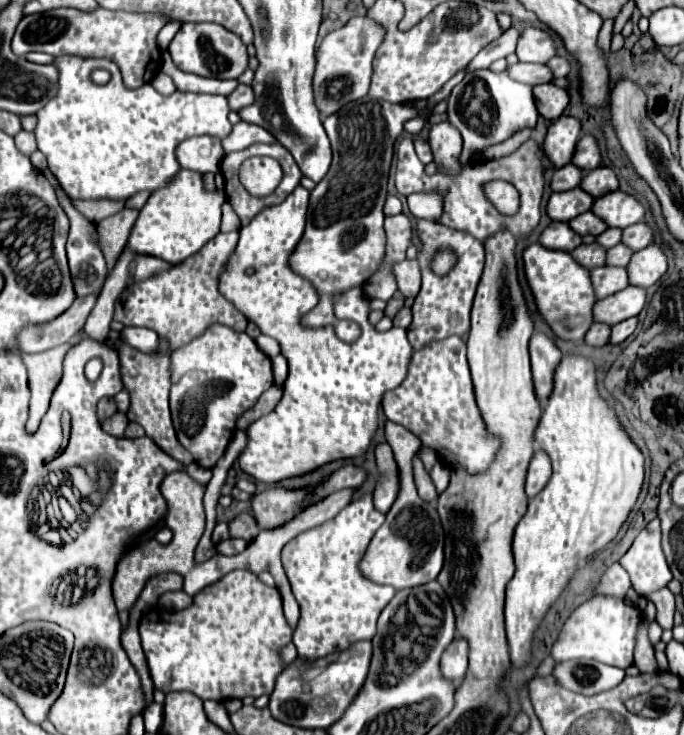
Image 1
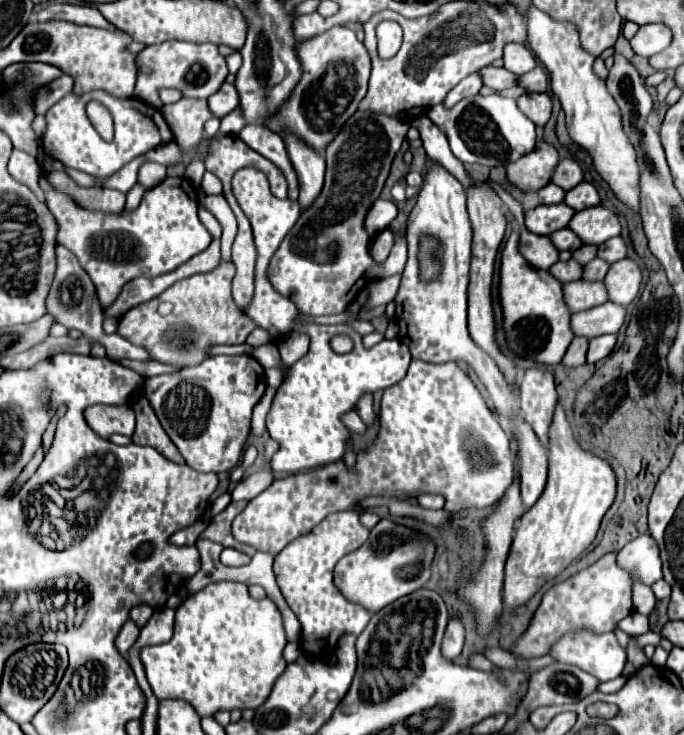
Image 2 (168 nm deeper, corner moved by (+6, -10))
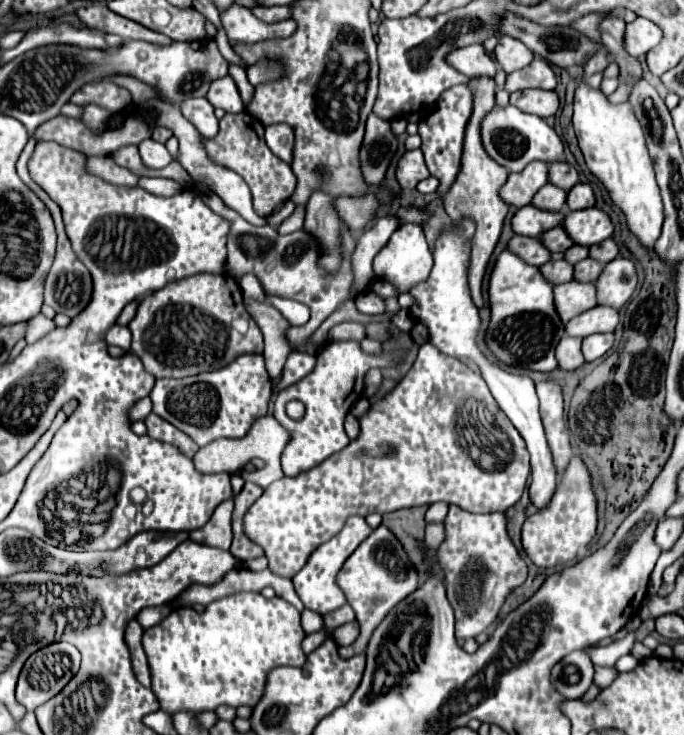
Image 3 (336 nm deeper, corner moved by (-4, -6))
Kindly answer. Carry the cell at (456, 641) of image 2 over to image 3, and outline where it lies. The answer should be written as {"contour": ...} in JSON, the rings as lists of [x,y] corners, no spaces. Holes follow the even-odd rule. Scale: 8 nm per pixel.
{"contour":[[[450,505],[448,515],[444,519],[444,541],[438,547],[438,563],[444,571],[444,583],[448,591],[448,601],[456,615],[456,639],[464,641],[468,637],[476,637],[486,631],[498,619],[498,611],[504,605],[506,597],[526,581],[528,567],[514,547],[508,531],[506,531],[506,513],[488,513],[476,515],[460,509],[458,505]]]}

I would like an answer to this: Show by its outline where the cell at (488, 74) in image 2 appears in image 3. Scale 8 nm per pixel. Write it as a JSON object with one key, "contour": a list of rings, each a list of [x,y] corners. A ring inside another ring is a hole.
{"contour":[[[470,45],[470,47],[460,47],[458,51],[450,51],[446,61],[468,77],[480,77],[480,75],[494,77],[496,75],[496,65],[490,61],[484,47],[480,45]]]}

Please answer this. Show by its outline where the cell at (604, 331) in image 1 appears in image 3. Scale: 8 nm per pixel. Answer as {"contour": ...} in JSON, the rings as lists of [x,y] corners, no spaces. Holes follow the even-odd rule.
{"contour":[[[562,337],[562,343],[558,343],[558,367],[564,371],[572,371],[580,365],[584,365],[584,357],[580,351],[582,339],[576,337]]]}

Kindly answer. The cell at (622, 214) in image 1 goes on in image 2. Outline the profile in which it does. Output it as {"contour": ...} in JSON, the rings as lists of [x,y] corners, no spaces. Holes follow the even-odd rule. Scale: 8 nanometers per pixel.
{"contour":[[[602,205],[578,211],[568,227],[586,245],[590,245],[590,243],[600,245],[622,233],[622,225],[620,225],[620,219],[616,217],[616,213]]]}

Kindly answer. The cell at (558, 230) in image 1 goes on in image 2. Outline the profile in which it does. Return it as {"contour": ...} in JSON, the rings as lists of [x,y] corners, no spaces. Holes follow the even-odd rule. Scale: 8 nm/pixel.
{"contour":[[[530,231],[520,235],[520,253],[528,263],[532,263],[532,267],[538,269],[550,269],[560,255],[560,251],[554,247],[550,237],[534,235]]]}

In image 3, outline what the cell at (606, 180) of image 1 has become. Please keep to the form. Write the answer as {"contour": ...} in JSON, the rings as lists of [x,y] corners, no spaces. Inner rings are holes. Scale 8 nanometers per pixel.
{"contour":[[[578,183],[576,187],[572,187],[568,191],[568,199],[566,199],[566,207],[570,211],[578,211],[578,209],[588,209],[594,207],[594,193],[592,187],[586,183]]]}

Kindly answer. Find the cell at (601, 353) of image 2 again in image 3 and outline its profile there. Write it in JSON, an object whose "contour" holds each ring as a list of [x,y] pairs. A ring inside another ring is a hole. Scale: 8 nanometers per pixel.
{"contour":[[[598,333],[598,335],[590,335],[582,341],[582,355],[586,361],[594,361],[600,359],[608,353],[608,349],[614,343],[614,333]]]}

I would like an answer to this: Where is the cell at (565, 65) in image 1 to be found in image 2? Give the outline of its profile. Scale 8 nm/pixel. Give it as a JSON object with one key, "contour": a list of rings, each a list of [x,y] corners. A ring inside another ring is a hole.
{"contour":[[[536,65],[532,71],[528,71],[526,75],[520,77],[520,87],[526,87],[528,91],[534,91],[534,93],[542,93],[542,91],[548,91],[548,73],[542,65]]]}

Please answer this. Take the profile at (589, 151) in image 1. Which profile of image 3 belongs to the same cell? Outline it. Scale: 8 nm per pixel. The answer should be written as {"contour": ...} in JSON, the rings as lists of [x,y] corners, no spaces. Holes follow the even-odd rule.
{"contour":[[[552,163],[548,171],[548,183],[554,183],[556,187],[570,191],[578,183],[578,173],[568,163]]]}

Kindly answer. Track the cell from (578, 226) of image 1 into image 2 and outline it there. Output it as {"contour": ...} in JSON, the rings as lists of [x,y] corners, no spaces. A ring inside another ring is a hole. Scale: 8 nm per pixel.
{"contour":[[[568,227],[556,231],[556,235],[550,235],[550,239],[552,239],[552,243],[554,243],[560,251],[564,251],[564,249],[568,249],[568,251],[576,251],[576,249],[580,249],[580,247],[584,245],[582,239],[576,237],[574,231],[568,229]]]}

